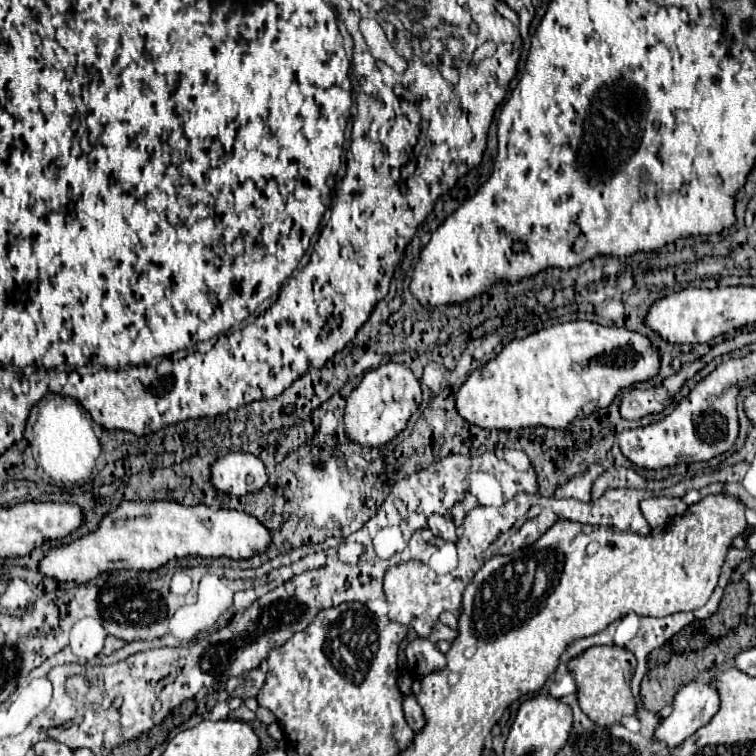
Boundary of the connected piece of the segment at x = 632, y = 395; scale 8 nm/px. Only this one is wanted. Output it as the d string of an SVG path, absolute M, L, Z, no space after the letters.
M629 390L623 396L621 402L621 416L625 420L637 420L649 414L663 412L663 404L655 400L655 396L649 396L649 390Z

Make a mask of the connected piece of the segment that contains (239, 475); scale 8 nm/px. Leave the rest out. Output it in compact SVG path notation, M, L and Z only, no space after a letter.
M231 452L211 464L211 482L217 490L235 496L259 492L267 484L265 464L253 454Z

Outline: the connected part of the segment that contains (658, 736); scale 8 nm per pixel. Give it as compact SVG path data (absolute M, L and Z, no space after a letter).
M699 676L675 694L675 700L671 702L671 714L665 716L655 728L655 744L669 748L681 744L687 736L705 726L717 710L717 692L709 686L707 678Z

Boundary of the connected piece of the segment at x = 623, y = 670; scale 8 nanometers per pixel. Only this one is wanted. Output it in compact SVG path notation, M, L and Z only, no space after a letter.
M591 646L567 662L567 670L575 676L577 700L581 710L599 726L617 724L623 716L635 716L635 700L631 694L631 676L635 656L621 646Z

